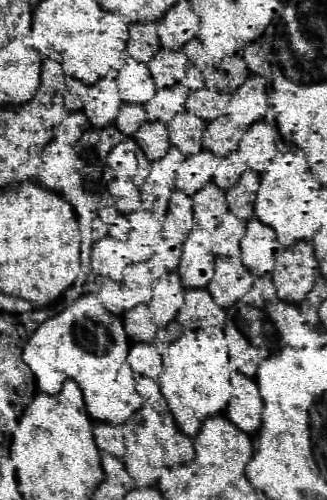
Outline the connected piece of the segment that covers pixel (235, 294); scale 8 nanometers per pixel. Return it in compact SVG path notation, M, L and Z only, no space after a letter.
M220 257L215 261L214 277L208 281L208 291L218 305L226 307L240 299L248 289L248 269L238 257Z

